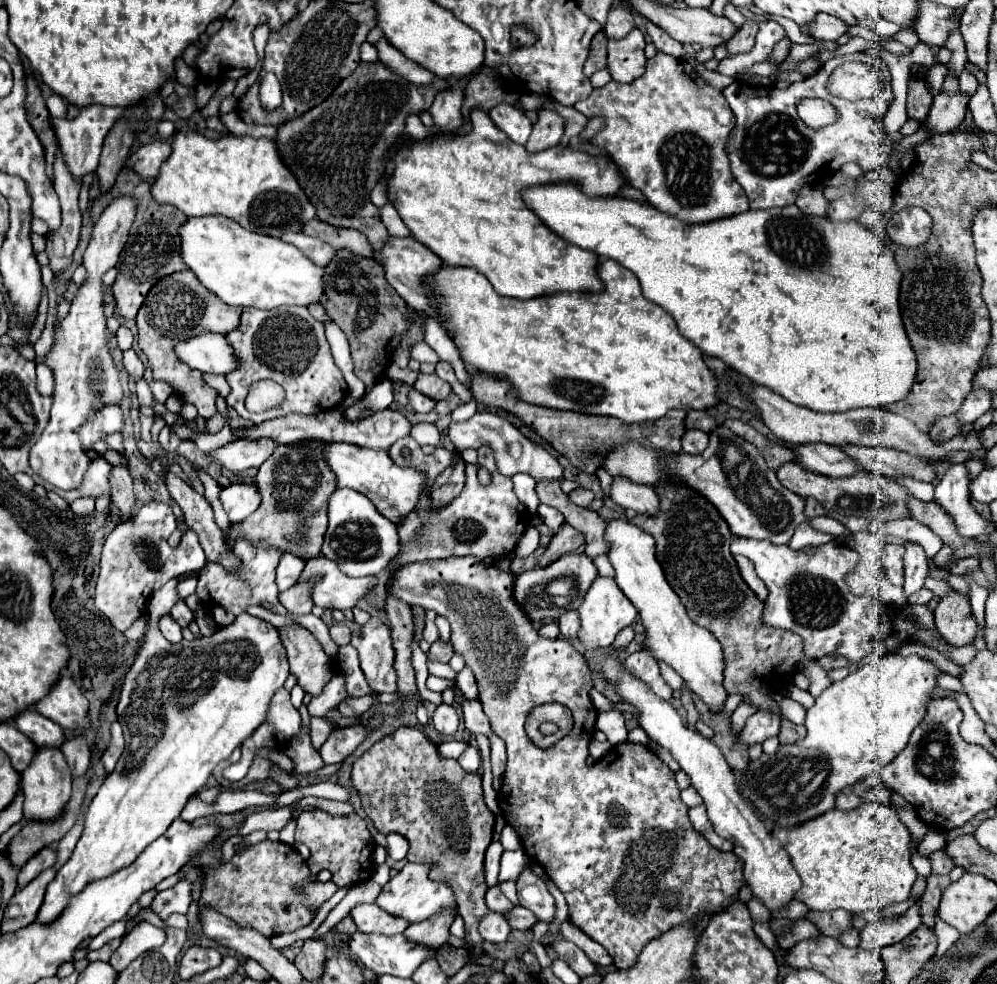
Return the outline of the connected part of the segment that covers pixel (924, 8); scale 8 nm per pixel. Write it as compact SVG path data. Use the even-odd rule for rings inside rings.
M923 1L915 19L915 33L923 43L929 45L945 45L945 39L949 35L949 29L953 29L953 9L945 5L935 5L929 1Z

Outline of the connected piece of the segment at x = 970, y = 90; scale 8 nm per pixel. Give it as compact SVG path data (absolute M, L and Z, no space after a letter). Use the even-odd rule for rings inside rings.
M963 71L963 73L959 75L959 87L961 87L961 93L963 93L963 95L973 97L975 91L977 91L977 85L979 85L979 83L977 83L977 79L975 79L973 73Z

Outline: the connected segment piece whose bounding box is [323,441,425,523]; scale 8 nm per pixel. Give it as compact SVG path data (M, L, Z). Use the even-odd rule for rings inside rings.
M331 441L331 443L323 443L323 457L327 459L327 465L337 477L337 487L349 487L349 489L363 493L375 503L379 513L391 519L393 523L397 523L403 515L407 515L415 507L419 493L423 489L423 483L425 483L423 473L415 469L397 467L389 459L387 451L365 449L365 447L355 447L349 443Z

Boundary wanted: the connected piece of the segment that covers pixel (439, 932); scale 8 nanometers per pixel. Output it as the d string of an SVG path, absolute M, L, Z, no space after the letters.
M447 909L441 911L439 915L433 915L427 921L421 923L413 923L405 929L405 937L417 945L425 945L425 947L441 947L443 943L447 943L449 937L449 927L453 923L453 917L457 915L457 909Z

